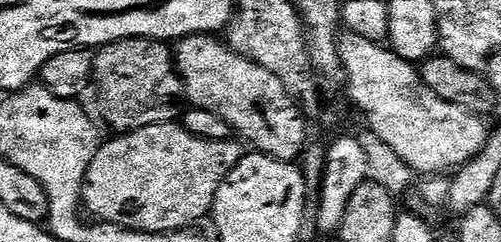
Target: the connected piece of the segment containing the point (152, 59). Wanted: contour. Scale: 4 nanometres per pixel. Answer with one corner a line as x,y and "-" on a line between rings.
129,37
101,46
94,53
93,88
102,100
102,117
115,134
174,123
183,116
186,88
174,64
171,46
147,37

